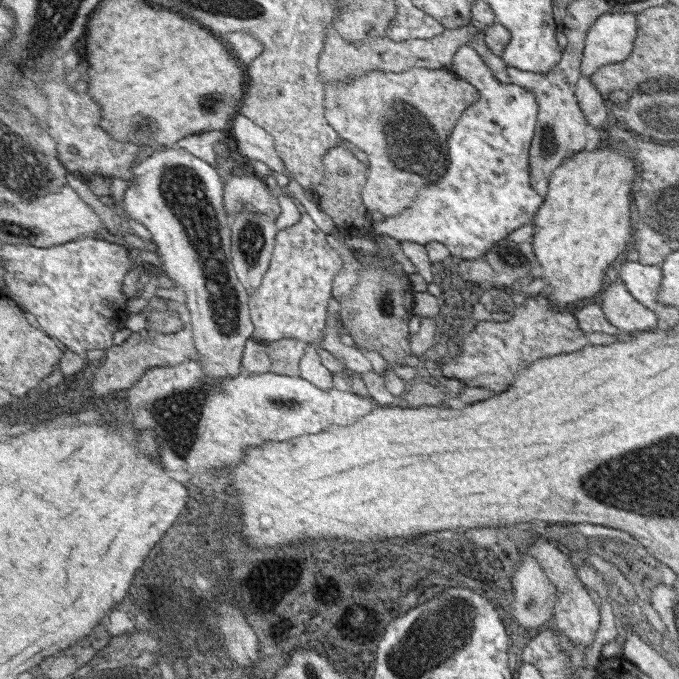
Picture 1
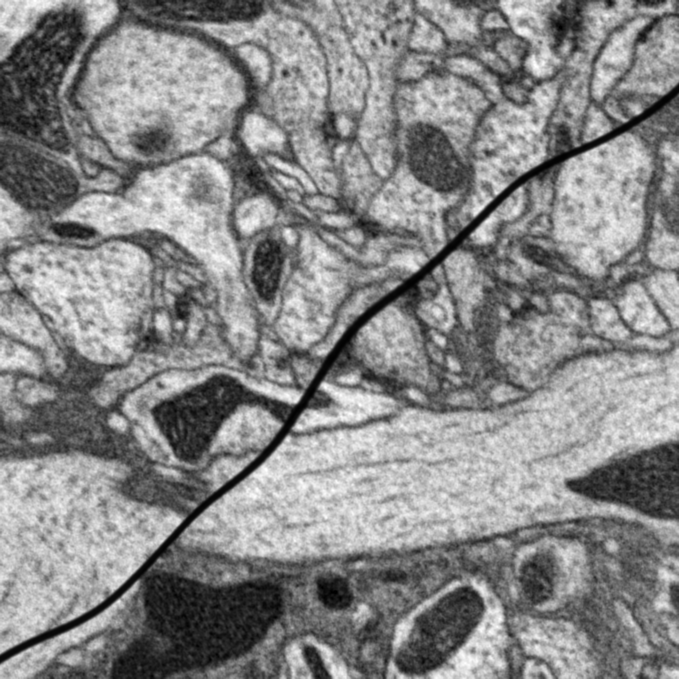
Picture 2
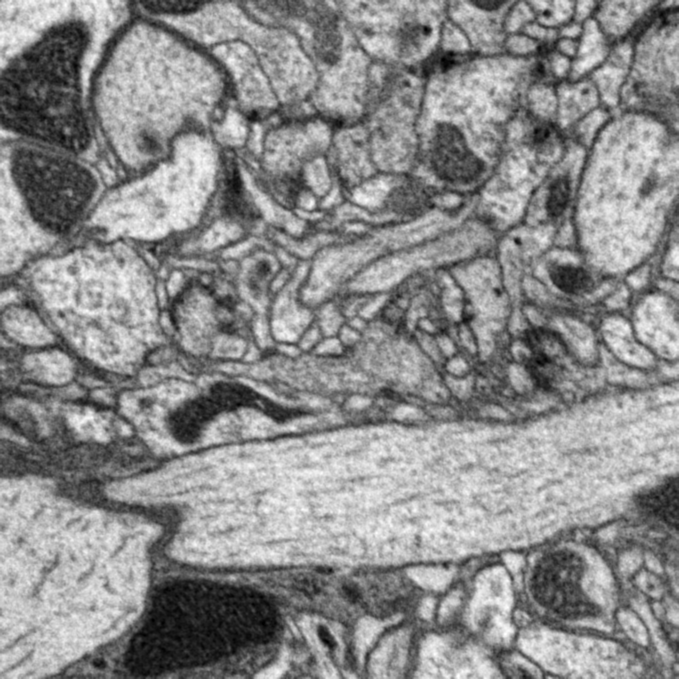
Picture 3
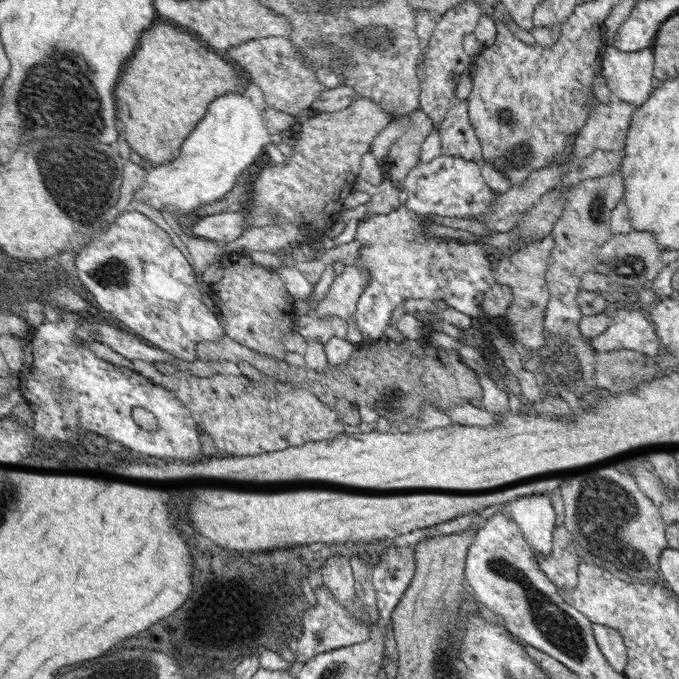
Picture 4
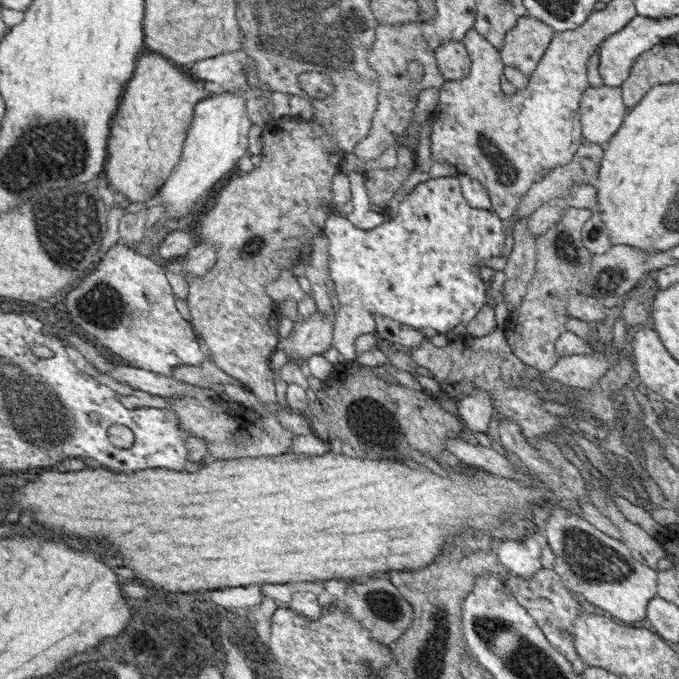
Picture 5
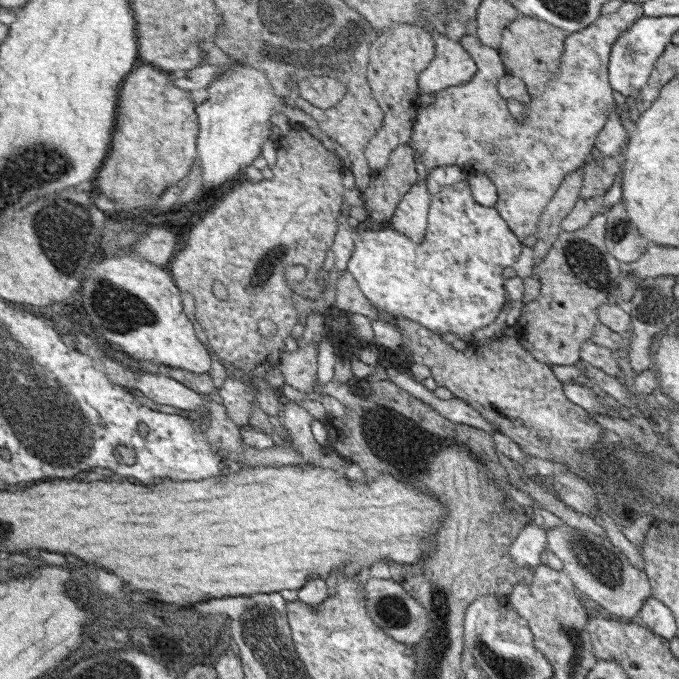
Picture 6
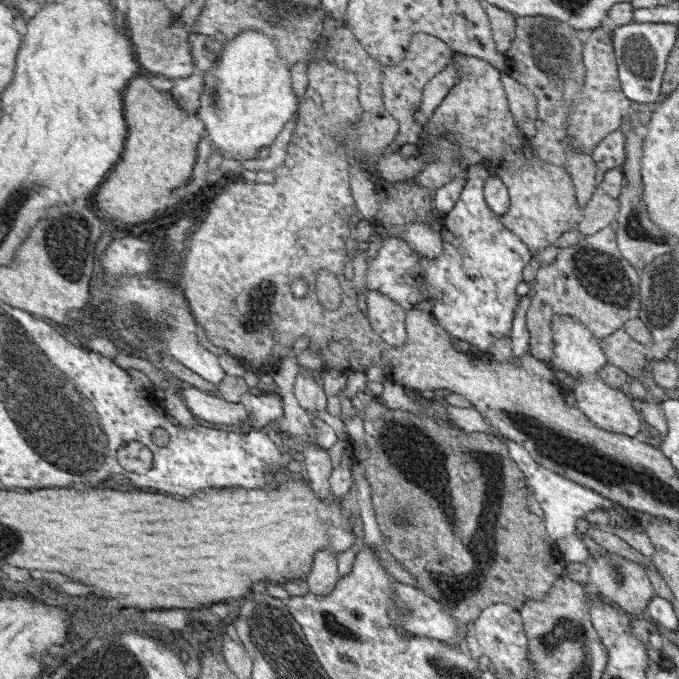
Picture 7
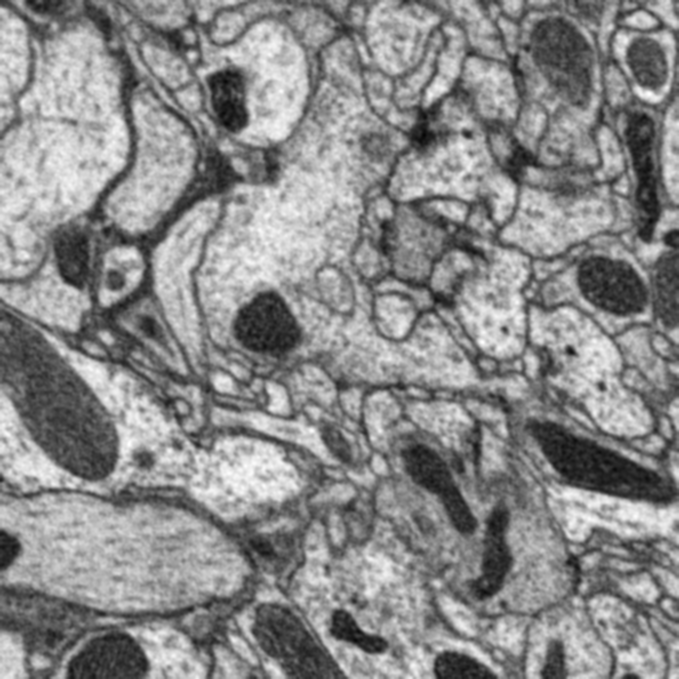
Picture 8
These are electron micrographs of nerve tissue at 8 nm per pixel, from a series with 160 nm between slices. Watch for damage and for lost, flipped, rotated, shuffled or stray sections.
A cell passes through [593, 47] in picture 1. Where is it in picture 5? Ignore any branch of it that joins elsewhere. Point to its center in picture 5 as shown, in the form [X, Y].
[602, 110]

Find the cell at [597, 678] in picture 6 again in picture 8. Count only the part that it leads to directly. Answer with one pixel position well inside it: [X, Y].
[640, 671]

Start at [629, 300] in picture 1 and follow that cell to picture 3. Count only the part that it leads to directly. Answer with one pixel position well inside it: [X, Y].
[654, 321]

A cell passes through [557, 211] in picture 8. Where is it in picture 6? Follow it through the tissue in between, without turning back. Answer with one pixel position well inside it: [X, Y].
[469, 125]

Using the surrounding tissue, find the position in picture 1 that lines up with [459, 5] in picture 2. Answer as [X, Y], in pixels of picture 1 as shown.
[464, 4]

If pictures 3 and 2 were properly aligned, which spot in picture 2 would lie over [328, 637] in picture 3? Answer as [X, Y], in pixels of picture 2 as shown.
[319, 645]

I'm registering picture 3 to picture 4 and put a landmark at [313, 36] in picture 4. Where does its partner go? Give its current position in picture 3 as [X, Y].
[272, 47]

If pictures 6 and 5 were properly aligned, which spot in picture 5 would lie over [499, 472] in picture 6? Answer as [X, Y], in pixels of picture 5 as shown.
[495, 472]

